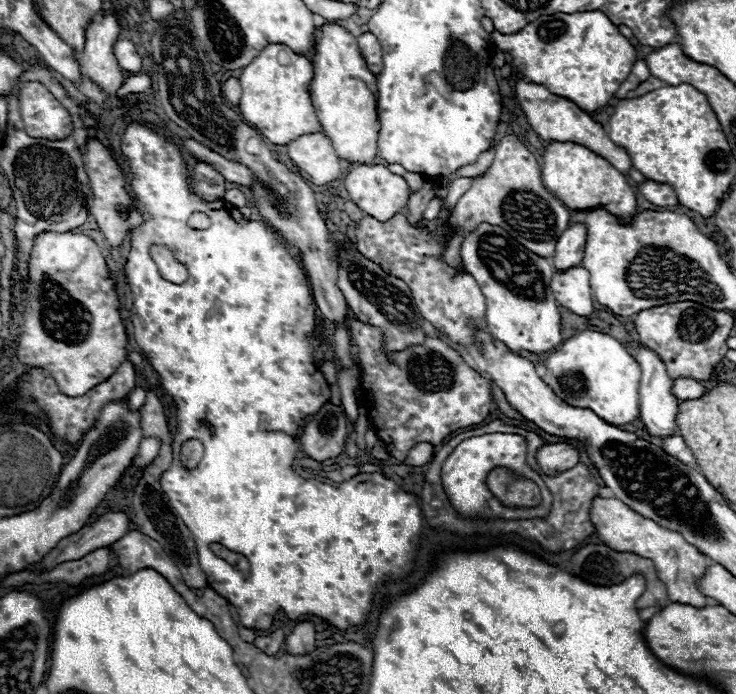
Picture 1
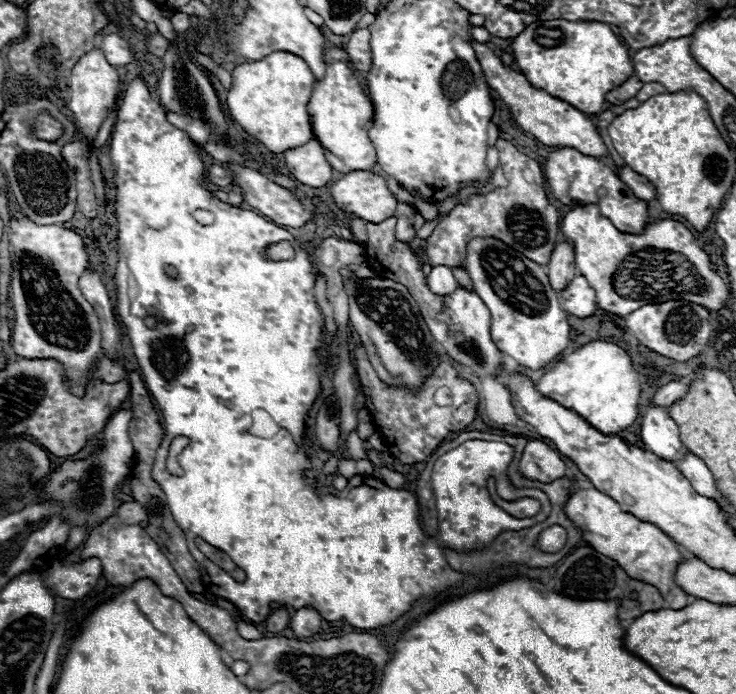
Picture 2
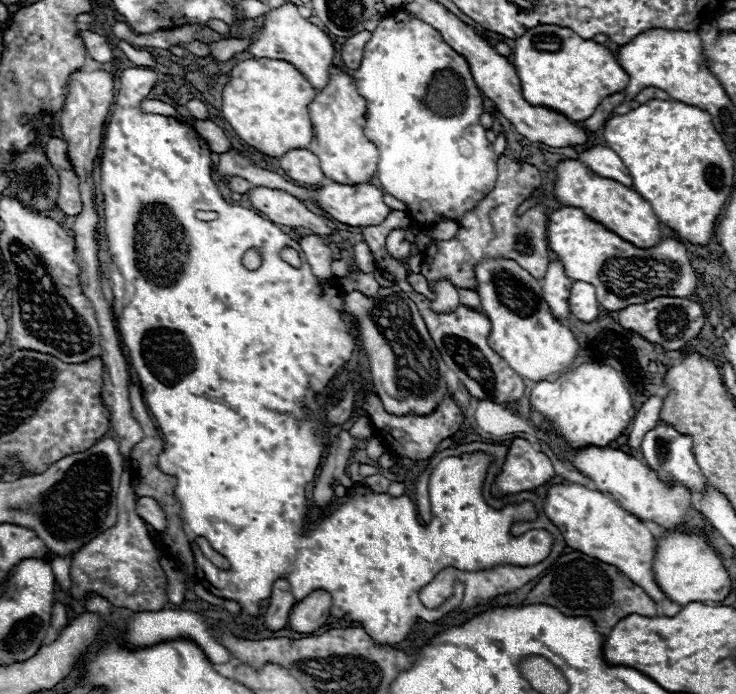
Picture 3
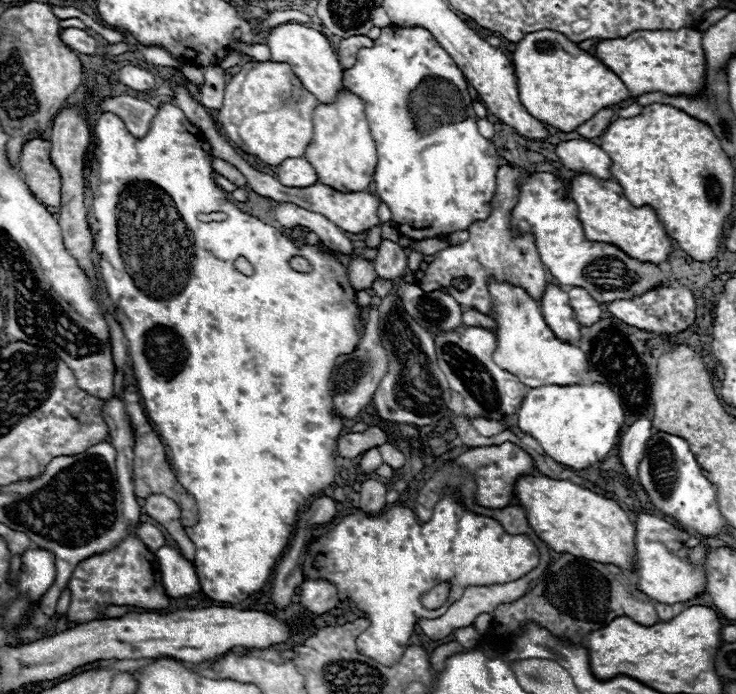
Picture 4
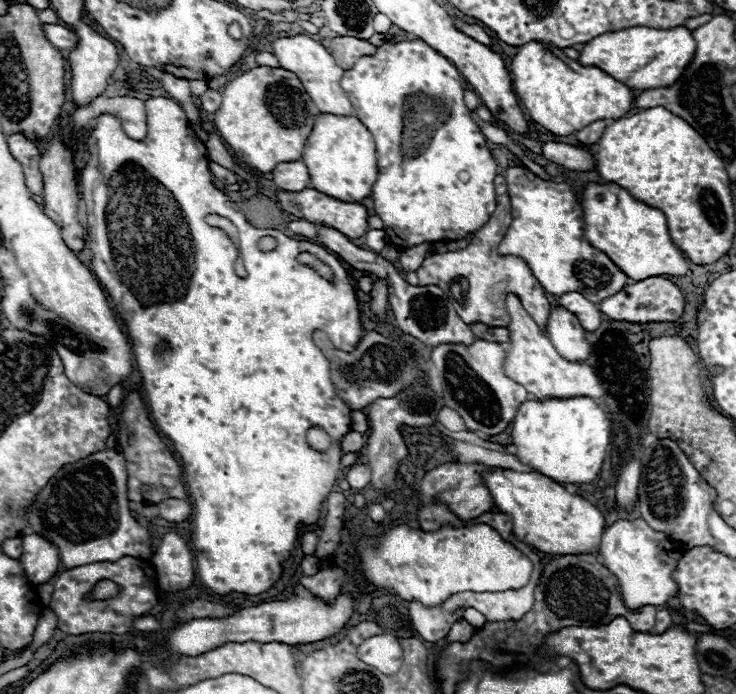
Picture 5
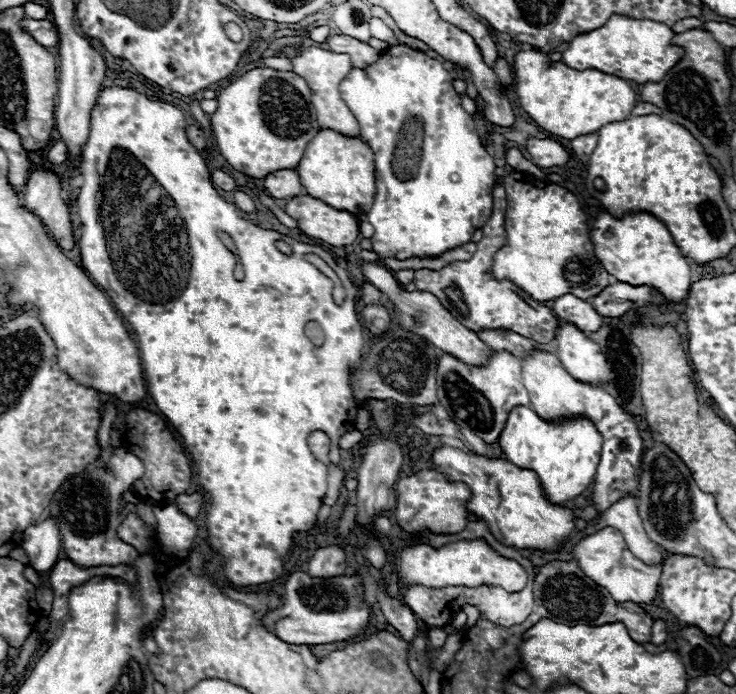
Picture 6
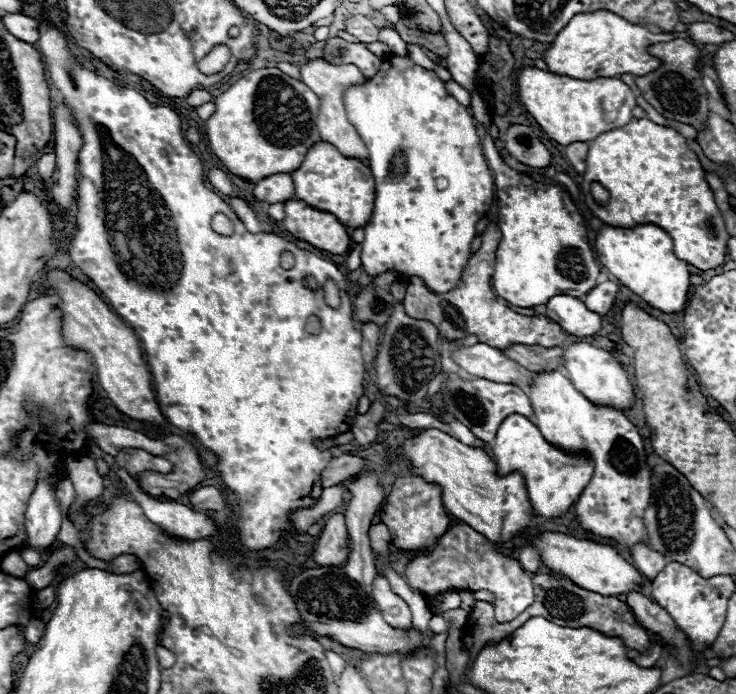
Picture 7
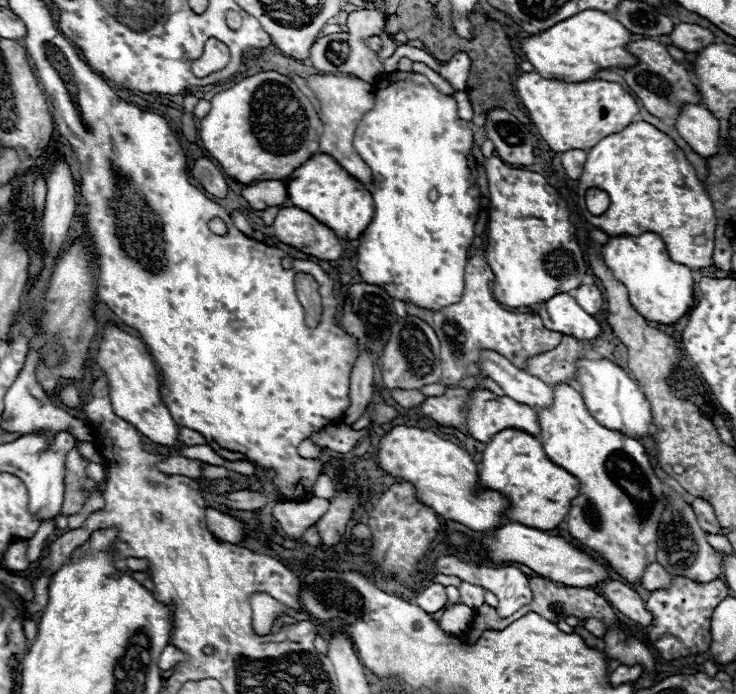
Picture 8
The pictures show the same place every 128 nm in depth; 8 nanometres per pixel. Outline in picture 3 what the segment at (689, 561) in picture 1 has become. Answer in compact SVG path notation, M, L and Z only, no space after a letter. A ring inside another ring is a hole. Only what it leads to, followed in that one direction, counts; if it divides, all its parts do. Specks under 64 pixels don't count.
M556 484L546 490L546 500L542 508L546 518L562 532L570 548L584 552L586 556L596 556L606 564L616 564L620 572L624 572L634 584L640 584L640 588L644 588L644 592L648 592L648 596L656 600L656 606L662 606L664 602L664 616L674 616L676 612L680 612L682 606L670 602L654 582L654 534L646 528L640 518L632 516L622 506L618 506L614 498L598 490L584 488L580 484Z

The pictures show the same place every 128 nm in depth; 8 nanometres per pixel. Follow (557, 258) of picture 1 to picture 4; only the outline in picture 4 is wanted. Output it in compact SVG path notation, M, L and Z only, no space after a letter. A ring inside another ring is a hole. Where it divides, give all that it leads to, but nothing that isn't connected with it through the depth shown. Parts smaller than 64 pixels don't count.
M554 282L546 288L546 294L542 298L542 316L558 340L576 344L582 338L582 326L576 322L576 314L568 304L568 294L562 292L562 288Z

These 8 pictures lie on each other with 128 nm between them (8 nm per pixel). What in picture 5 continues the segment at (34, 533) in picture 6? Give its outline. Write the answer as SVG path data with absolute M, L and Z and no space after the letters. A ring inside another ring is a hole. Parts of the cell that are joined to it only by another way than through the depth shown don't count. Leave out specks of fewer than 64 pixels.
M26 534L22 538L22 548L24 552L20 556L20 562L24 564L26 576L34 586L48 582L58 572L60 554L50 540L38 534Z

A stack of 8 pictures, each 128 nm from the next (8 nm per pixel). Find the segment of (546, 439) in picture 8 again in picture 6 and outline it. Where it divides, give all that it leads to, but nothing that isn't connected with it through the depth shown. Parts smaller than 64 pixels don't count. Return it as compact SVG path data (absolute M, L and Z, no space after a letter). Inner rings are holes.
M534 352L522 360L522 384L530 394L532 410L546 422L558 422L572 418L588 418L602 436L600 464L594 476L592 504L598 514L604 514L614 502L632 494L638 498L638 474L642 466L642 438L634 418L624 412L618 402L600 386L590 386L574 380L562 366L562 362L548 352Z

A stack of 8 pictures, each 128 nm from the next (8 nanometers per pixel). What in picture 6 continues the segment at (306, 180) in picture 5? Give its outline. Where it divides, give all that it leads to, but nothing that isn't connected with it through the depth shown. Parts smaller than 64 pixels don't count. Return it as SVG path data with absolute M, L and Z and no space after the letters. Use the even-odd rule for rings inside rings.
M276 170L264 178L264 186L268 196L272 198L292 198L304 192L296 170Z

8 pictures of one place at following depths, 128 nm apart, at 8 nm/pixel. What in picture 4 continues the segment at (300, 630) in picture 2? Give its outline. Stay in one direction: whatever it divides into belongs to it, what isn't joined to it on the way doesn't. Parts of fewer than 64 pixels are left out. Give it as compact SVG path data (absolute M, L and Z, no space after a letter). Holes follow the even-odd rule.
M304 580L300 604L308 614L320 616L338 604L338 590L328 580Z

